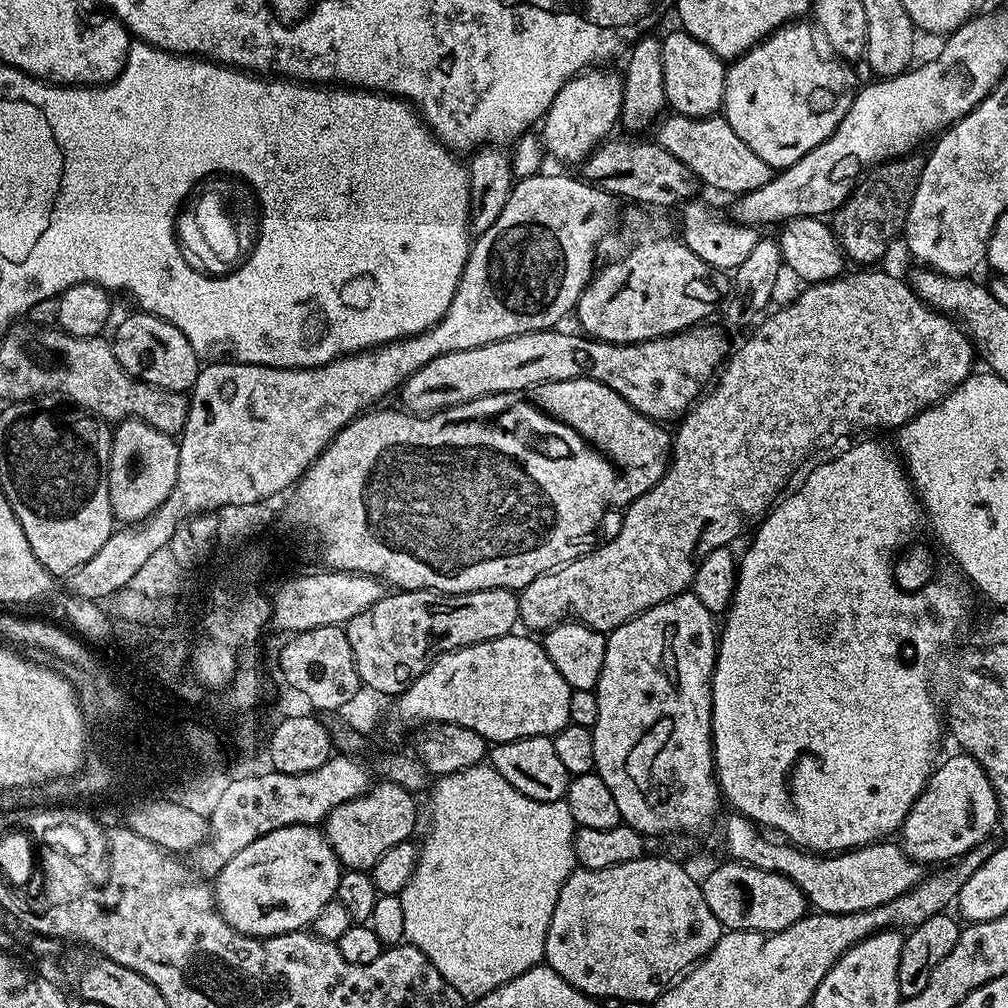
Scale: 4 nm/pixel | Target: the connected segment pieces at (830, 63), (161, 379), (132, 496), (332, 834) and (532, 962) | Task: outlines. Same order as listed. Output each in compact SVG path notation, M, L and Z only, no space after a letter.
M793 22L777 28L743 56L727 65L722 115L728 124L774 170L788 168L834 130L850 110L858 81L847 63L820 57L811 23Z
M137 311L136 316L128 316L116 328L116 337L110 343L114 358L135 380L144 380L156 388L169 388L172 392L184 392L191 389L202 367L201 357L190 346L186 334L175 328L170 322Z
M122 420L112 434L112 453L108 463L108 489L112 515L131 526L153 516L170 498L178 474L179 443L162 430L141 420Z
M373 783L358 798L338 805L323 821L322 831L345 869L375 868L390 846L398 846L398 842L409 839L416 828L417 797L400 785L380 783L383 784Z
M487 762L475 764L449 776L439 777L431 785L431 792L432 829L420 844L420 857L410 882L399 894L402 915L406 922L404 940L413 944L418 950L422 950L422 954L426 954L430 962L434 962L438 974L442 974L442 978L446 978L446 982L450 982L450 986L454 986L454 990L458 990L458 994L466 1002L475 1002L490 994L498 986L518 978L518 974L526 974L526 970L535 968L544 960L544 943L546 934L550 930L550 918L554 918L554 906L558 902L558 894L562 894L562 886L566 878L570 878L570 874L578 867L574 854L577 826L567 802L564 800L542 802L534 798L526 798L526 794L514 790L514 786L510 786L510 782L506 782L506 778L502 778L502 774L498 774L498 770L494 770Z

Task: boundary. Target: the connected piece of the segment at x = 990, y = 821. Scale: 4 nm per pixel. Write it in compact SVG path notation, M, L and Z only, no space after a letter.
M957 753L937 765L924 793L904 816L900 831L902 847L912 860L921 864L956 860L975 851L999 821L996 791L981 764L968 753Z

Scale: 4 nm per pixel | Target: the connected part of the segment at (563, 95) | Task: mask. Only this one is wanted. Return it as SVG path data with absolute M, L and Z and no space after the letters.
M592 66L565 82L562 90L544 115L538 135L544 141L544 151L549 157L564 164L587 160L589 154L613 135L621 123L620 107L624 101L624 78L619 71L604 72L603 67Z

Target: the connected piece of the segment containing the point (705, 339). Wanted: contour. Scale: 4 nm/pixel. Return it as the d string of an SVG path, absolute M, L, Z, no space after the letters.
M697 326L675 332L672 336L659 336L656 340L643 340L641 344L607 344L605 340L593 340L587 335L575 336L572 332L545 330L527 332L514 338L490 342L474 350L458 350L426 362L402 386L404 392L403 407L412 414L431 414L441 412L444 408L453 408L483 396L493 396L503 392L527 392L535 384L549 384L559 380L577 380L586 378L602 382L621 396L634 410L638 410L649 420L657 422L675 421L696 403L702 389L713 379L714 373L725 363L729 355L728 340L716 328Z

